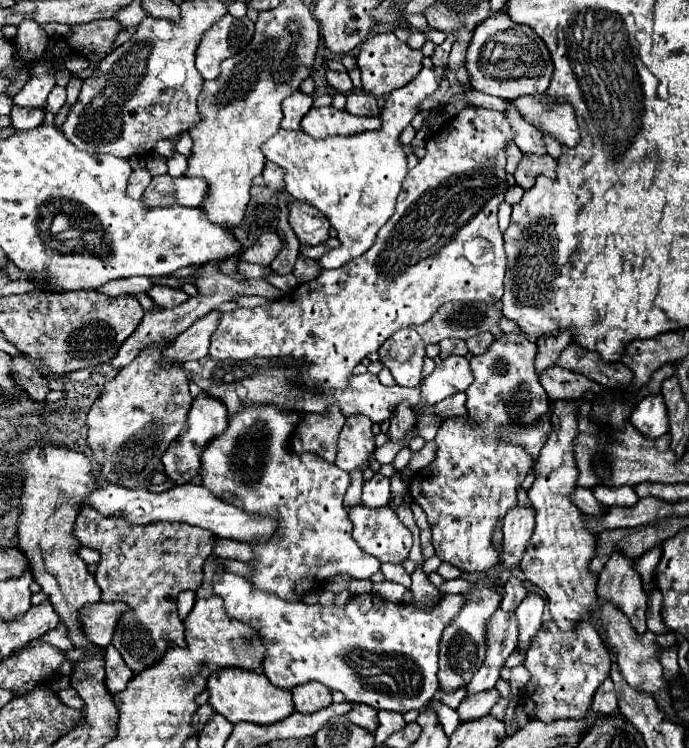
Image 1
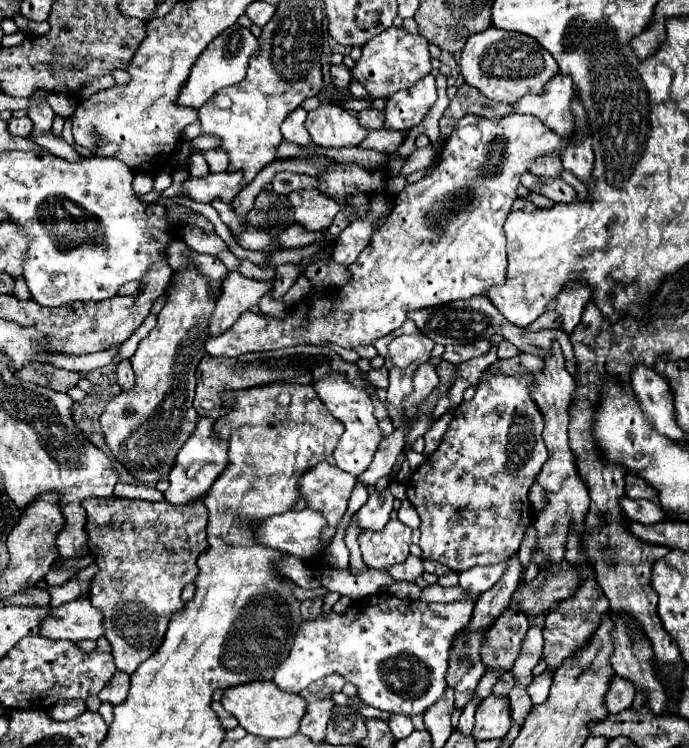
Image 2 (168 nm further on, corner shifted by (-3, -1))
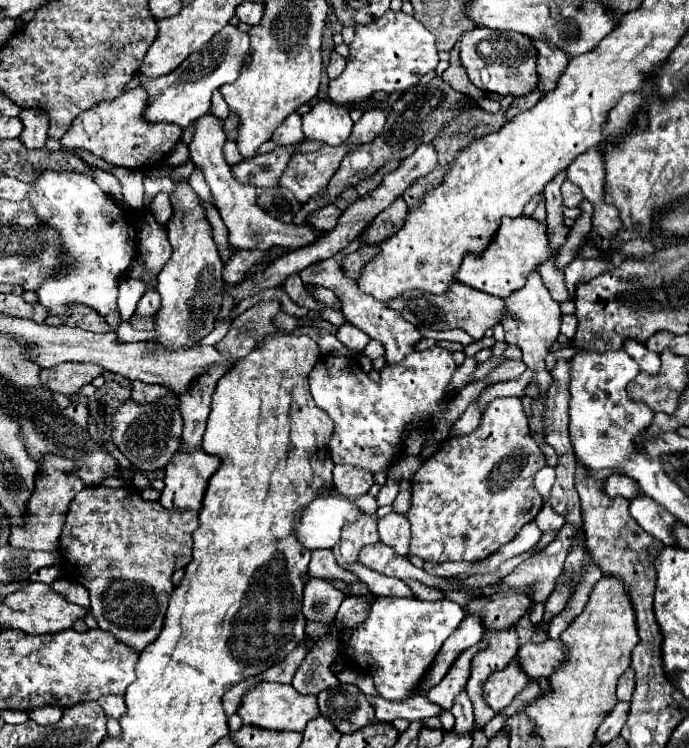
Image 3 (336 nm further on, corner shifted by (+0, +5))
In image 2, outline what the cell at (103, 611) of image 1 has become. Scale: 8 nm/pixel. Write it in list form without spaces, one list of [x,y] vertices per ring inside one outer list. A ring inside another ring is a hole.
[[[76,598],[72,602],[62,604],[60,608],[50,608],[50,612],[52,616],[40,624],[40,636],[52,640],[72,640],[72,642],[98,640],[100,636],[104,636],[104,614],[100,612],[100,608],[92,606],[88,598]]]

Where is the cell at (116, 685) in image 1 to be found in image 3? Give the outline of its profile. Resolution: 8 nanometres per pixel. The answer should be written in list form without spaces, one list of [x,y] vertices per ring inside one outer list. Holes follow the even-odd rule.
[[[109,694],[109,696],[101,696],[99,700],[99,706],[105,710],[105,714],[107,714],[107,718],[115,718],[115,720],[119,720],[123,714],[125,714],[125,702],[123,702],[123,696],[113,696],[113,694]]]

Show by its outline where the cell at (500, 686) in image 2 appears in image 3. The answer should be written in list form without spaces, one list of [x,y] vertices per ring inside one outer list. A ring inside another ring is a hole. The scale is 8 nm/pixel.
[[[545,640],[541,644],[525,644],[517,652],[523,672],[529,678],[551,676],[553,670],[565,660],[565,644],[561,640]]]

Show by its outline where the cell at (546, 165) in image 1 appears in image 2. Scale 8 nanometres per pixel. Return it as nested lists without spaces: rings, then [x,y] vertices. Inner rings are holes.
[[[556,176],[552,180],[540,180],[538,178],[538,184],[532,190],[546,196],[546,198],[550,198],[550,200],[556,200],[556,202],[572,202],[572,200],[576,200],[574,188],[568,186],[560,176]]]

